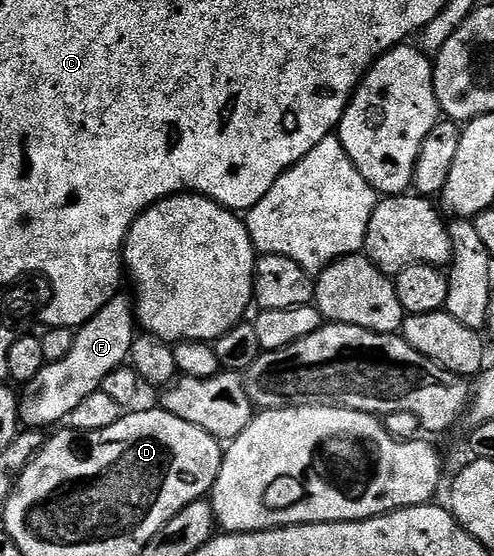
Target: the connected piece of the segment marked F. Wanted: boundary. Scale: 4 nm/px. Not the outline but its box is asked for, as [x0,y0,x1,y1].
[18,295,136,431]

